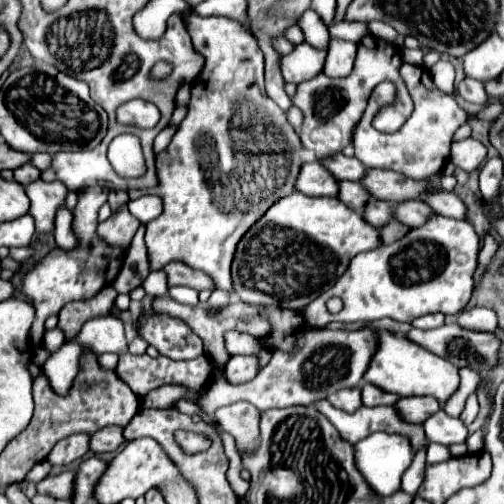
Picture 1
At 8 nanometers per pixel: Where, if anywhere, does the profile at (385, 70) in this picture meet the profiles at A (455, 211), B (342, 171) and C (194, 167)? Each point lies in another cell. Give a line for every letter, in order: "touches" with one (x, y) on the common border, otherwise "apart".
A: apart
B: touches (331, 155)
C: touches (300, 139)

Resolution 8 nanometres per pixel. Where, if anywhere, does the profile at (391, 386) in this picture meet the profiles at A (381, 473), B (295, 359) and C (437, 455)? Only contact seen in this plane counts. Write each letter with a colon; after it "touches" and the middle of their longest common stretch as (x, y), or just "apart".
A: apart
B: touches (371, 356)
C: apart

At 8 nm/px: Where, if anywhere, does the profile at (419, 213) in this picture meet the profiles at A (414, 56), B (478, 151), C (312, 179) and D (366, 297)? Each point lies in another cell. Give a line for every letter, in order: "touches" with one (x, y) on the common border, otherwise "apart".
A: apart
B: apart
C: apart
D: touches (424, 222)

